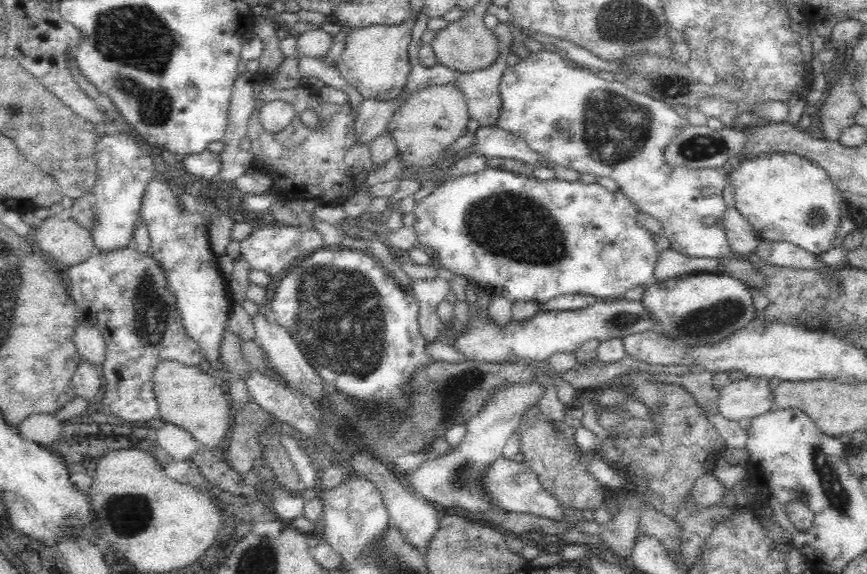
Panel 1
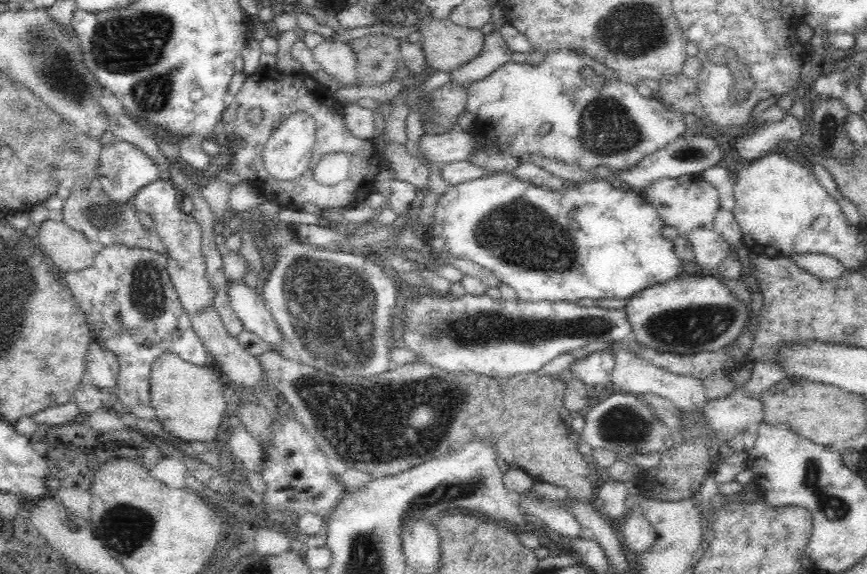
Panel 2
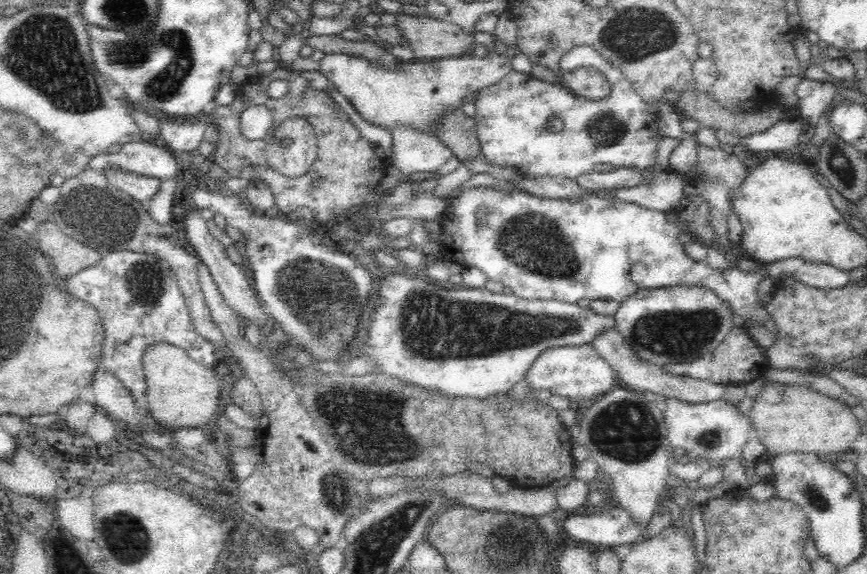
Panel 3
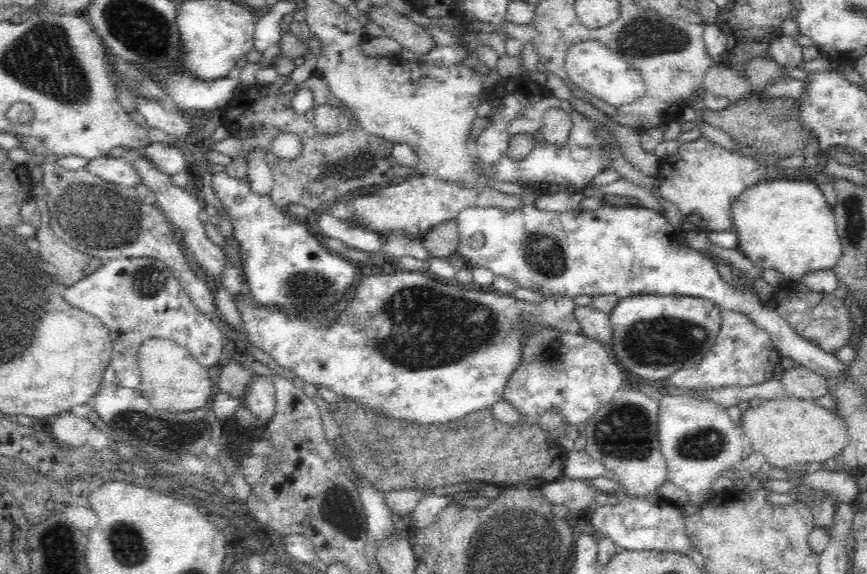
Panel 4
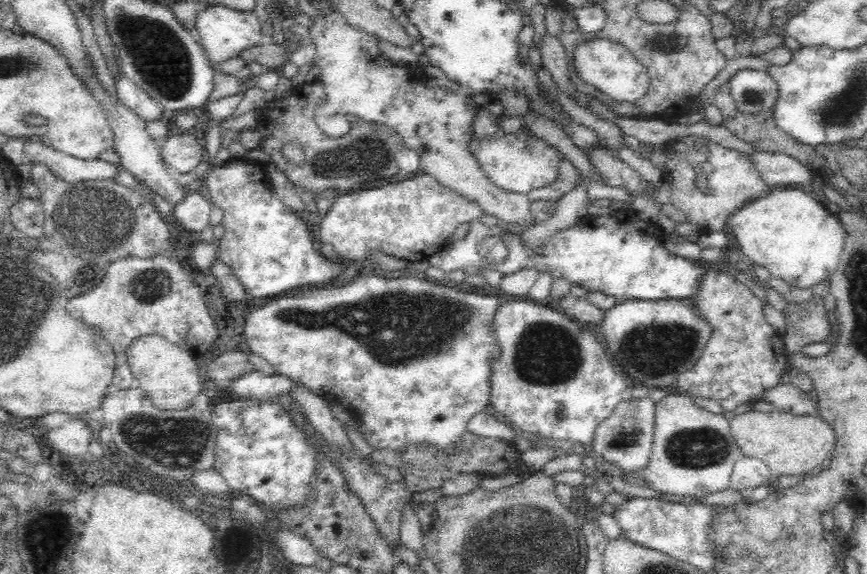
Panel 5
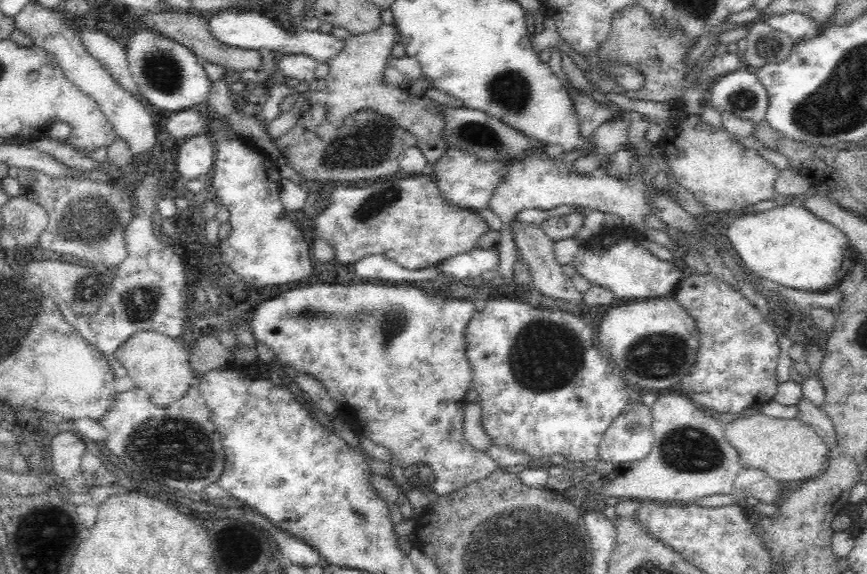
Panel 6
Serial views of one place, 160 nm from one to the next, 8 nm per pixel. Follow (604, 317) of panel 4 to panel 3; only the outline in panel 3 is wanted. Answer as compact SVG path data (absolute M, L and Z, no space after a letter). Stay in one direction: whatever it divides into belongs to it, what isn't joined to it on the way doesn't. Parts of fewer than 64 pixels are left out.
M615 326L598 332L590 343L599 352L599 355L610 364L614 372L618 374L618 378L624 382L624 387L627 389L638 392L650 390L650 392L654 394L659 394L661 399L666 397L677 398L690 404L707 403L723 399L726 390L725 384L714 384L709 380L700 380L699 378L683 377L667 373L662 368L640 359L640 357L634 354L634 351L626 345L624 337L620 335Z

